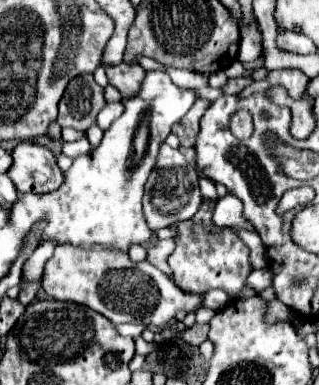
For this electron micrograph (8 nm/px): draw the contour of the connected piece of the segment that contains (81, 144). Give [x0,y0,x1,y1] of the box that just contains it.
[61,137,92,159]

